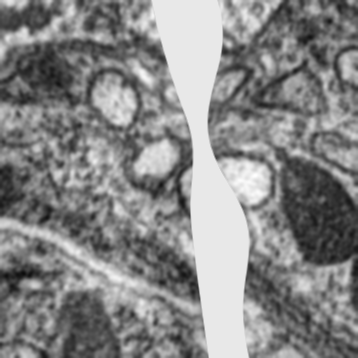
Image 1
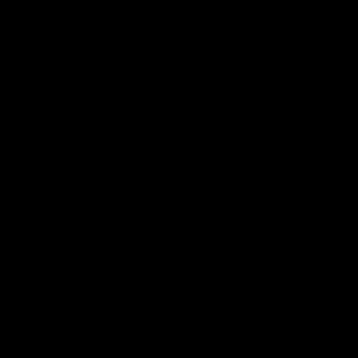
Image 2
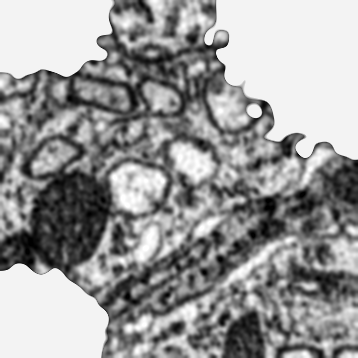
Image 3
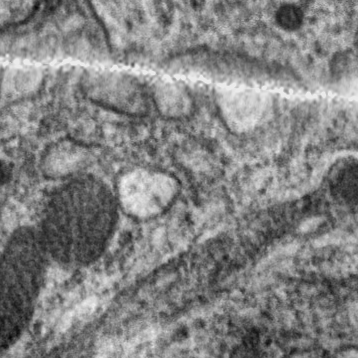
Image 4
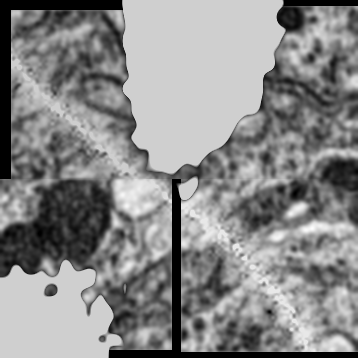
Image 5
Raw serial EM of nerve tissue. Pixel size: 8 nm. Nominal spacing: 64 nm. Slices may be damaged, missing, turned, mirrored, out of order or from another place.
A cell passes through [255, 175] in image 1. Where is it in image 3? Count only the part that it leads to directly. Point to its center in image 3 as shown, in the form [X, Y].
[136, 189]

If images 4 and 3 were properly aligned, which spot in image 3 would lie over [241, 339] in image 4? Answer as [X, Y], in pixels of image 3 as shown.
[234, 338]

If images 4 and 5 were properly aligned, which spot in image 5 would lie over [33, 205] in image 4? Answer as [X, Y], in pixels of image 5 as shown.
[25, 203]

